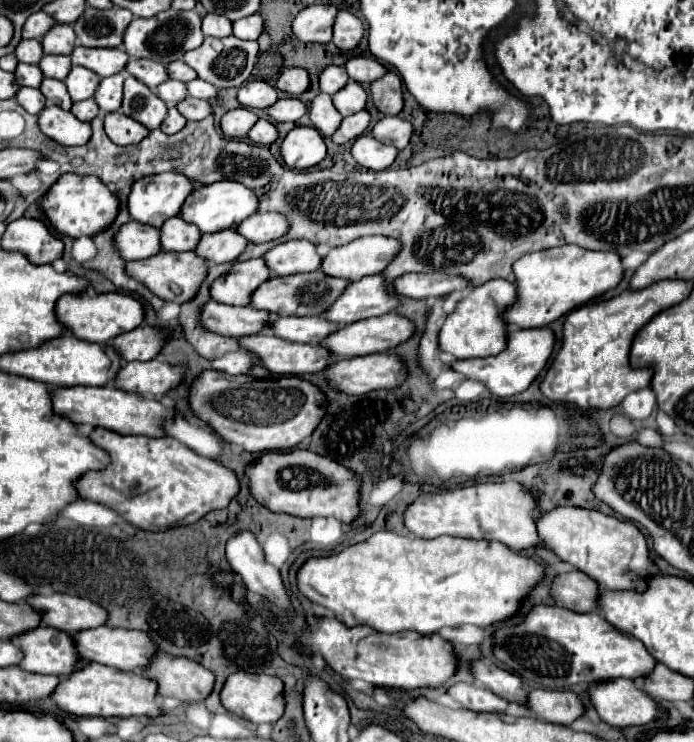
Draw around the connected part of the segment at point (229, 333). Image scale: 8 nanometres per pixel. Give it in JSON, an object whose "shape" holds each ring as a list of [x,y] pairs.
{"shape":[[[209,301],[201,307],[201,325],[225,337],[255,335],[263,331],[265,323],[269,323],[271,319],[273,319],[271,313],[257,311],[253,307],[233,307],[221,305],[217,301]]]}

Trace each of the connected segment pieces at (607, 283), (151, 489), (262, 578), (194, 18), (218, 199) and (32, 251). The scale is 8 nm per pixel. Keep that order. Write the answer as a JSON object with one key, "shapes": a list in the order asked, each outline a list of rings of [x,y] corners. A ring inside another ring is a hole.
{"shapes":[[[[563,245],[557,249],[543,249],[527,253],[513,263],[517,299],[501,313],[509,329],[545,327],[571,309],[587,303],[595,295],[613,289],[623,277],[621,257],[607,251],[589,251],[579,245]]],[[[95,427],[89,439],[97,447],[103,447],[111,461],[105,469],[85,471],[75,481],[75,489],[81,499],[101,501],[101,505],[117,509],[133,527],[157,531],[179,523],[195,523],[205,513],[227,507],[239,491],[237,477],[231,469],[197,455],[177,439],[121,435],[103,427]]],[[[237,531],[229,537],[225,553],[231,569],[243,579],[249,593],[279,607],[289,607],[289,597],[283,589],[279,569],[265,559],[251,531]]],[[[167,9],[157,13],[157,17],[149,19],[133,19],[129,23],[129,29],[125,29],[123,47],[129,57],[145,57],[153,59],[161,65],[169,65],[175,59],[181,59],[181,55],[189,49],[195,49],[203,43],[201,33],[201,17],[195,11],[175,11]]],[[[217,181],[209,185],[199,185],[193,189],[193,193],[185,199],[185,205],[181,207],[179,217],[183,221],[189,221],[201,229],[201,233],[215,233],[223,229],[235,229],[243,219],[253,215],[257,209],[257,197],[251,189],[245,189],[245,185],[237,181]]],[[[19,217],[3,233],[1,249],[23,253],[33,265],[53,263],[63,255],[63,241],[49,233],[39,219]]]]}

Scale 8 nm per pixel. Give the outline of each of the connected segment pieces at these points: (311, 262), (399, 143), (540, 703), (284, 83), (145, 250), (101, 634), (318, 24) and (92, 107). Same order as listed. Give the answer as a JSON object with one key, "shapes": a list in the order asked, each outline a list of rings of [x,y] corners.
{"shapes":[[[[285,241],[275,245],[263,255],[273,275],[293,275],[303,271],[317,271],[321,257],[315,253],[315,245],[309,241]]],[[[387,115],[375,123],[375,127],[371,129],[371,135],[385,145],[393,145],[397,149],[403,149],[409,145],[411,131],[413,131],[413,127],[409,121],[405,121],[401,117]]],[[[537,689],[527,695],[527,703],[523,705],[531,715],[549,721],[569,725],[577,717],[583,715],[583,703],[577,695],[565,691],[545,691]]],[[[289,67],[289,69],[283,69],[277,77],[277,83],[275,87],[283,93],[289,93],[289,95],[299,95],[303,93],[307,87],[309,87],[309,73],[301,67]]],[[[129,221],[121,225],[115,235],[117,235],[117,249],[121,249],[121,257],[125,257],[125,261],[147,259],[161,251],[157,227],[143,225],[139,221]]],[[[95,627],[95,629],[83,629],[81,633],[75,633],[77,653],[85,661],[95,661],[107,667],[115,667],[121,671],[139,671],[141,665],[147,663],[147,659],[153,655],[153,641],[147,633],[141,631],[129,631],[129,629],[115,629],[115,627]]],[[[309,5],[299,11],[291,23],[293,35],[303,43],[329,43],[333,37],[333,19],[335,5]]],[[[85,99],[85,101],[79,101],[71,107],[71,113],[81,119],[81,121],[91,121],[97,113],[99,113],[99,107],[93,99]]]]}

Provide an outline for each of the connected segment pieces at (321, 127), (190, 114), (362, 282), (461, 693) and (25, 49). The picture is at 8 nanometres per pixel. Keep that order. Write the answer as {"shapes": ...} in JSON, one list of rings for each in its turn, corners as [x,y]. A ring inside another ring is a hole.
{"shapes":[[[[319,93],[311,101],[311,105],[307,107],[307,115],[311,119],[311,125],[325,137],[331,137],[343,119],[343,115],[333,107],[331,95],[327,93]]],[[[187,97],[181,105],[177,105],[177,109],[189,119],[189,121],[201,121],[209,115],[211,107],[209,107],[209,101],[203,101],[203,99],[195,99],[195,97]]],[[[381,275],[363,277],[345,287],[345,293],[337,297],[329,311],[325,311],[325,319],[341,325],[349,325],[359,319],[377,317],[383,313],[391,313],[397,307],[395,293],[385,285]]],[[[455,683],[453,687],[447,689],[447,693],[461,703],[465,709],[471,711],[493,711],[493,713],[503,713],[507,709],[507,701],[497,697],[495,693],[489,693],[487,689],[467,685],[467,683]]],[[[21,39],[19,45],[17,45],[17,49],[15,49],[15,57],[21,63],[37,65],[37,61],[43,57],[41,43],[37,39]]]]}

